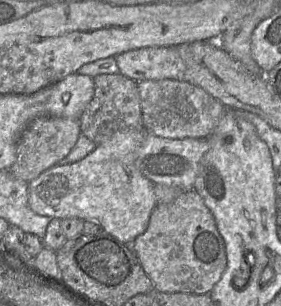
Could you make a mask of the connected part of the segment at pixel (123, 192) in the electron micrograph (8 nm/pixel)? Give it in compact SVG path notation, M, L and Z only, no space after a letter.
M123 130L115 133L108 141L98 144L96 148L80 161L55 165L37 178L29 182L28 203L30 208L39 215L60 220L78 218L83 221L92 220L99 223L104 231L122 243L134 241L144 233L149 225L150 215L157 205L154 184L136 167L137 149L143 142L146 131Z

